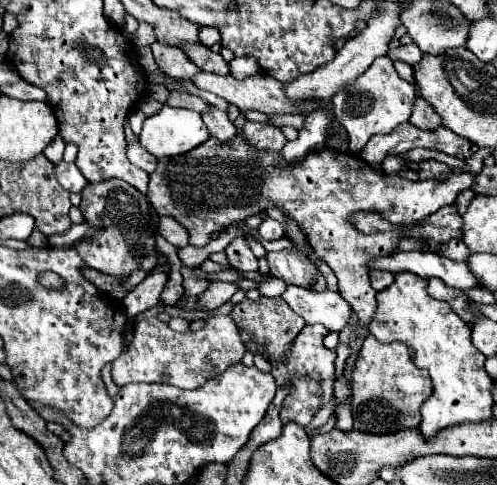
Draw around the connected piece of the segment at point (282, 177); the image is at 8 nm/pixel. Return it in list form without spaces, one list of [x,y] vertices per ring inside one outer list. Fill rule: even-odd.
[[[241,134],[231,138],[229,144],[209,138],[207,142],[203,142],[201,146],[197,146],[187,154],[181,154],[175,158],[161,158],[157,162],[157,170],[149,176],[147,198],[159,216],[171,216],[189,230],[189,244],[193,246],[205,246],[213,232],[221,232],[233,222],[241,222],[249,216],[265,218],[265,212],[269,208],[279,208],[287,218],[299,224],[313,252],[323,262],[327,262],[329,268],[335,272],[339,280],[339,294],[351,304],[353,312],[359,318],[357,326],[369,326],[377,310],[377,300],[375,300],[377,292],[369,284],[369,272],[365,268],[365,262],[373,256],[385,256],[389,252],[395,252],[399,246],[399,240],[405,238],[405,232],[403,232],[405,226],[413,228],[415,224],[419,224],[439,208],[455,204],[457,194],[471,188],[473,184],[473,174],[459,174],[459,172],[453,172],[447,180],[429,178],[423,182],[413,182],[401,176],[389,176],[381,170],[371,168],[355,154],[331,150],[331,148],[309,152],[305,158],[295,162],[293,168],[281,168],[277,164],[285,164],[285,158],[281,152],[263,152],[251,146]],[[355,212],[377,212],[387,222],[391,222],[393,228],[389,232],[363,234],[351,222],[351,216]]]

